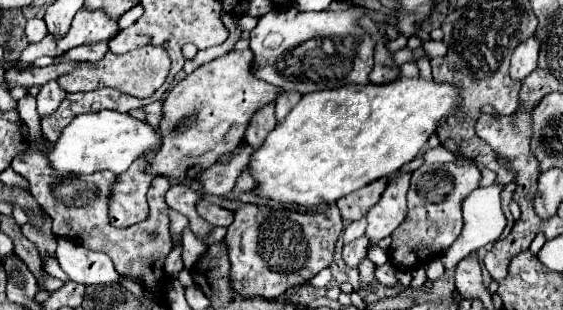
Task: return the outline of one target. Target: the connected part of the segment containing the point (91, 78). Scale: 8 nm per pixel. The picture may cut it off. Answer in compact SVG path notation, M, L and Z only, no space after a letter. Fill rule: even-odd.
M146 45L140 49L121 54L121 56L107 52L105 58L99 60L97 64L85 62L75 72L61 76L57 82L65 92L89 92L89 90L111 86L111 88L117 88L125 94L131 94L137 98L147 98L165 82L169 73L171 61L167 52L163 51L166 50L160 46ZM155 64L158 64L158 70L151 70Z

